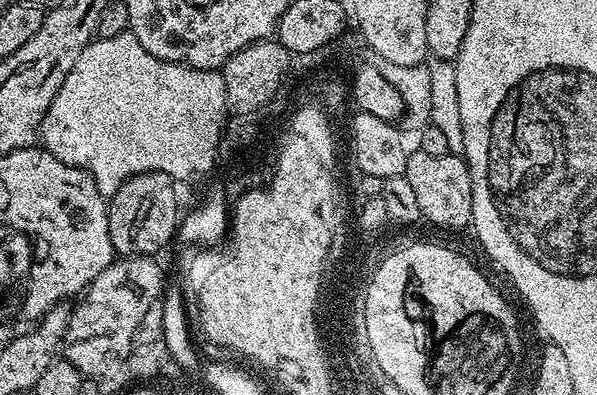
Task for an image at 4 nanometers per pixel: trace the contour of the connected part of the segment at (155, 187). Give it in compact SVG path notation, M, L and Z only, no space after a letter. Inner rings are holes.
M148 171L131 177L108 200L109 236L114 252L121 257L156 256L174 242L179 226L177 215L178 184L162 171Z

